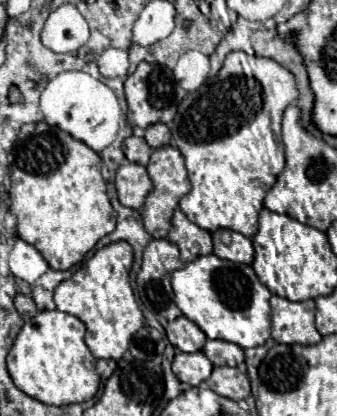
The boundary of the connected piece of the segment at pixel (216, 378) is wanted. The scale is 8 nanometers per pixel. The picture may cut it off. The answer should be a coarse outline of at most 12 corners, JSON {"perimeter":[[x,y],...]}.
{"perimeter":[[230,366],[214,368],[206,384],[230,400],[250,396],[248,376]]}

